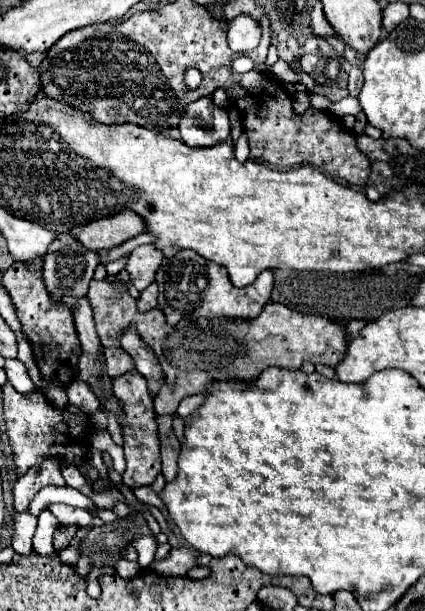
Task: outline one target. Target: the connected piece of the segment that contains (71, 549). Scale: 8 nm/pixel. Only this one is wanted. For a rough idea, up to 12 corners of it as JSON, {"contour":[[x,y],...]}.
{"contour":[[89,525],[78,529],[70,545],[59,552],[67,565],[78,562],[80,548],[86,538]]}

